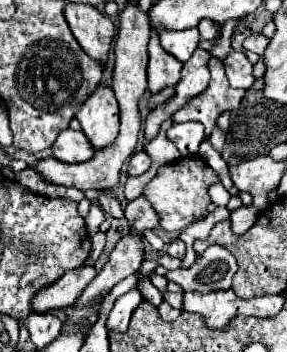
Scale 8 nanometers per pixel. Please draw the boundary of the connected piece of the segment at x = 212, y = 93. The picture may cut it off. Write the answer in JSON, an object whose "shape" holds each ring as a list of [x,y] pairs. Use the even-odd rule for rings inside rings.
{"shape":[[[219,58],[209,60],[209,70],[211,70],[209,88],[173,114],[173,122],[189,122],[189,120],[201,122],[205,126],[207,136],[213,132],[217,118],[223,112],[237,110],[241,98],[245,96],[245,90],[237,90],[229,86],[229,80],[225,78],[223,62]]]}

